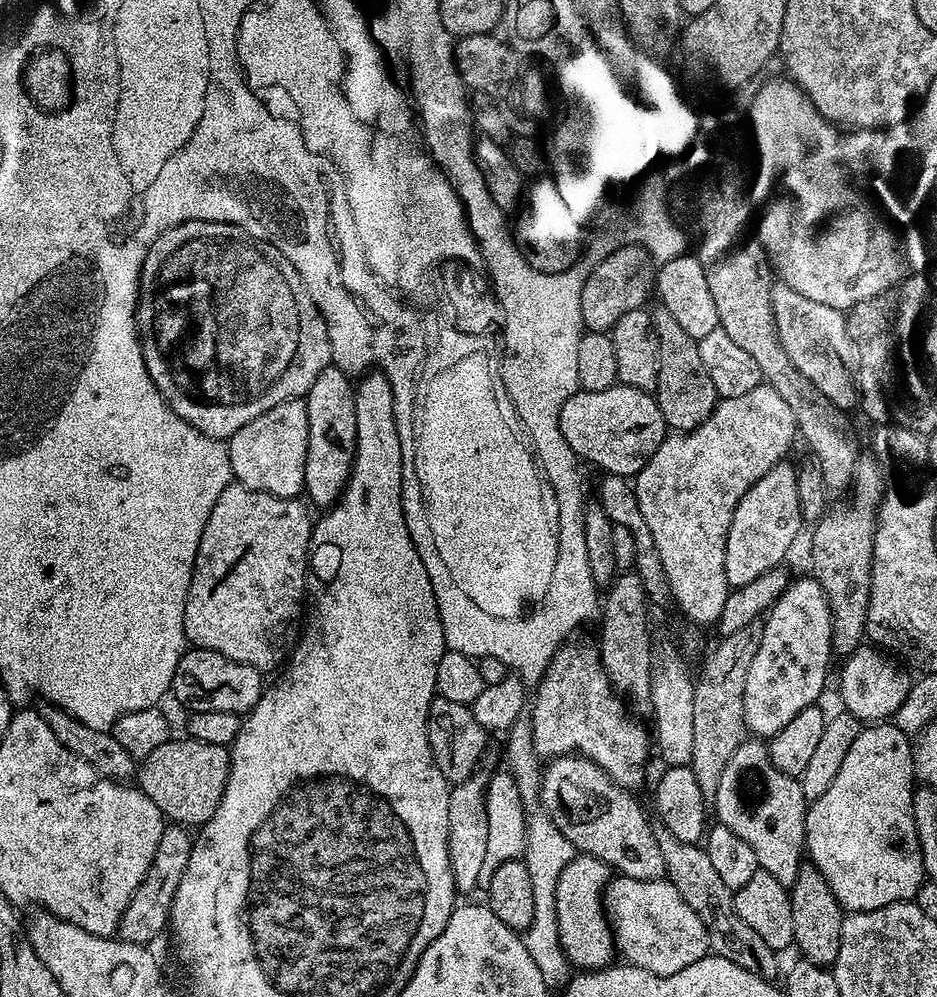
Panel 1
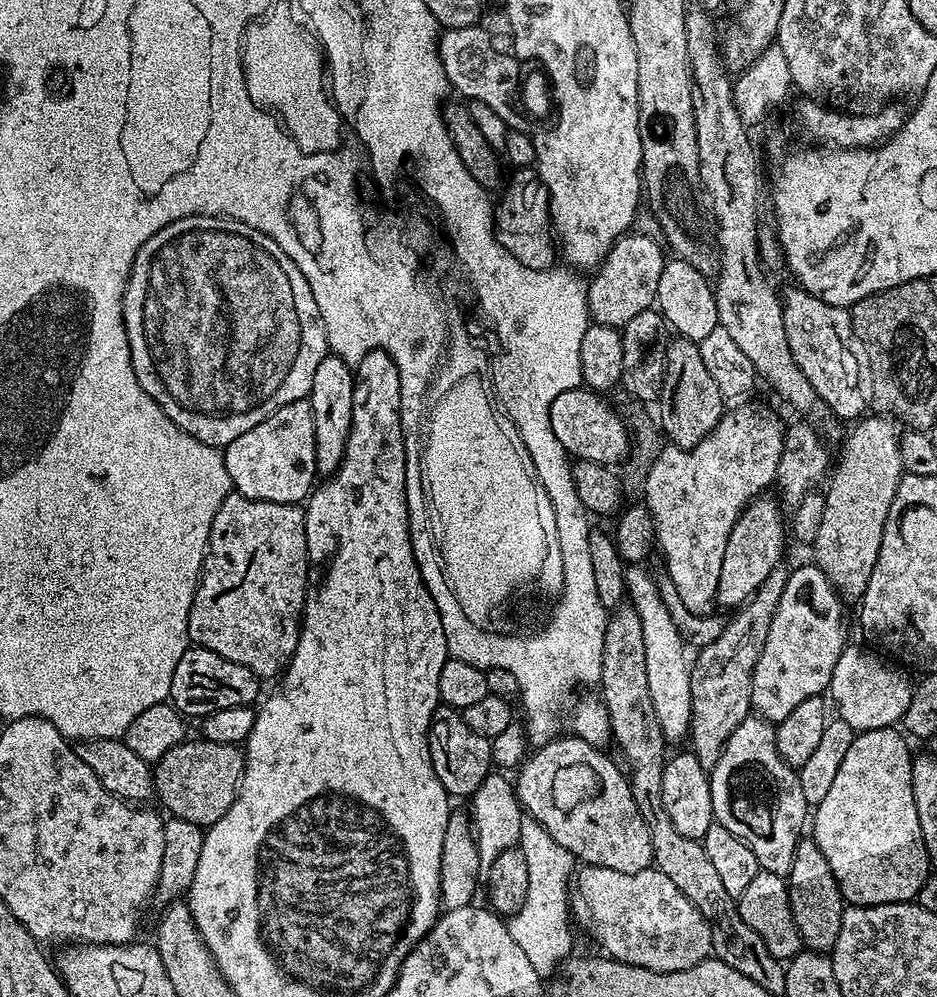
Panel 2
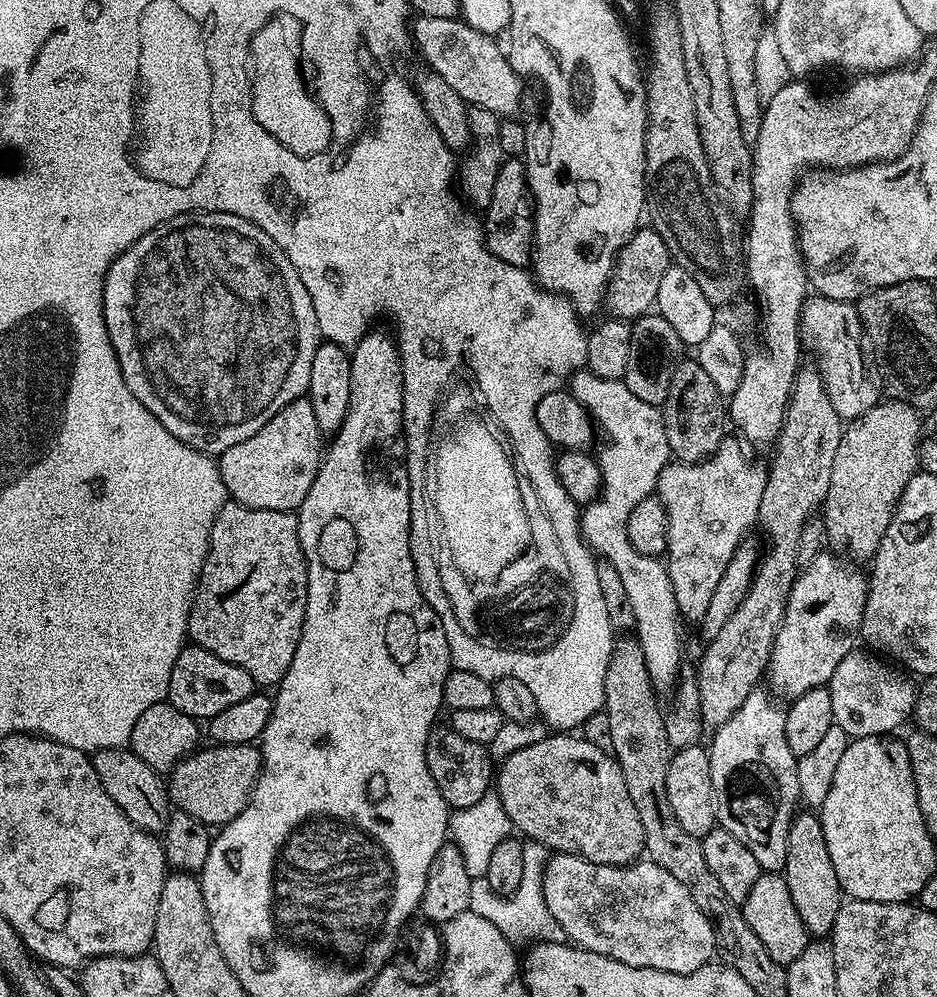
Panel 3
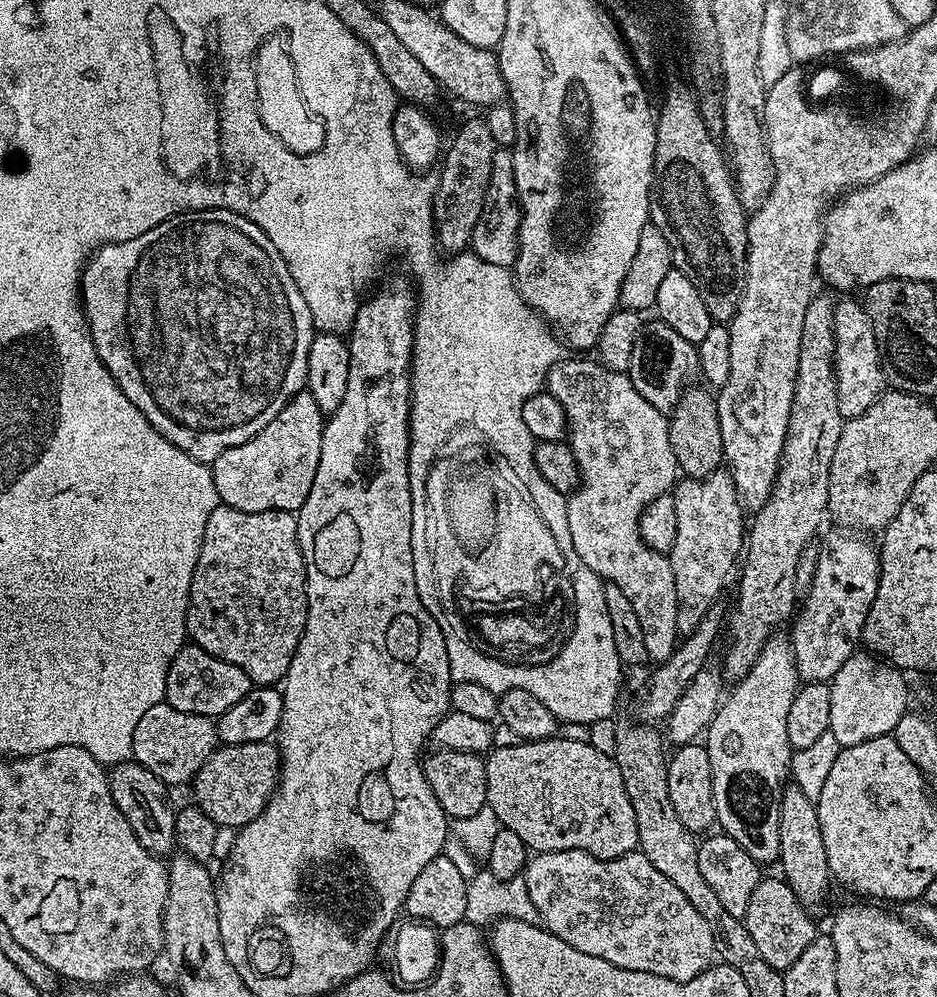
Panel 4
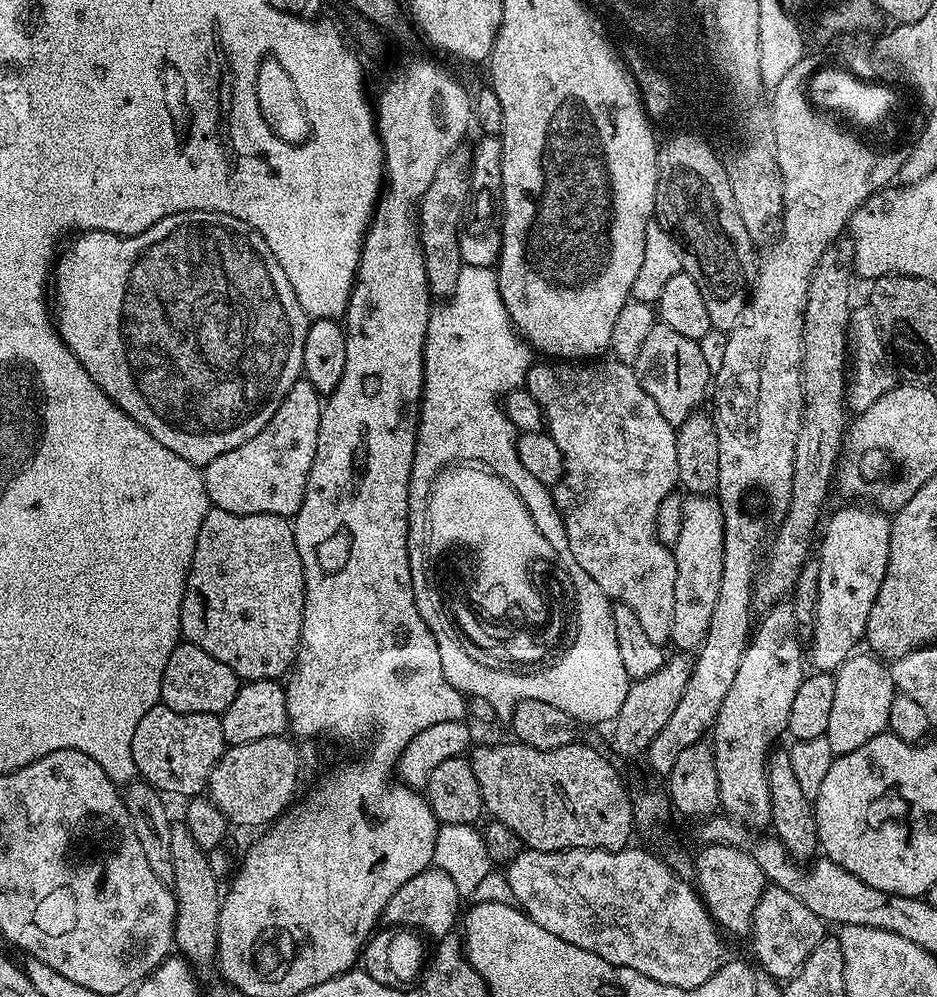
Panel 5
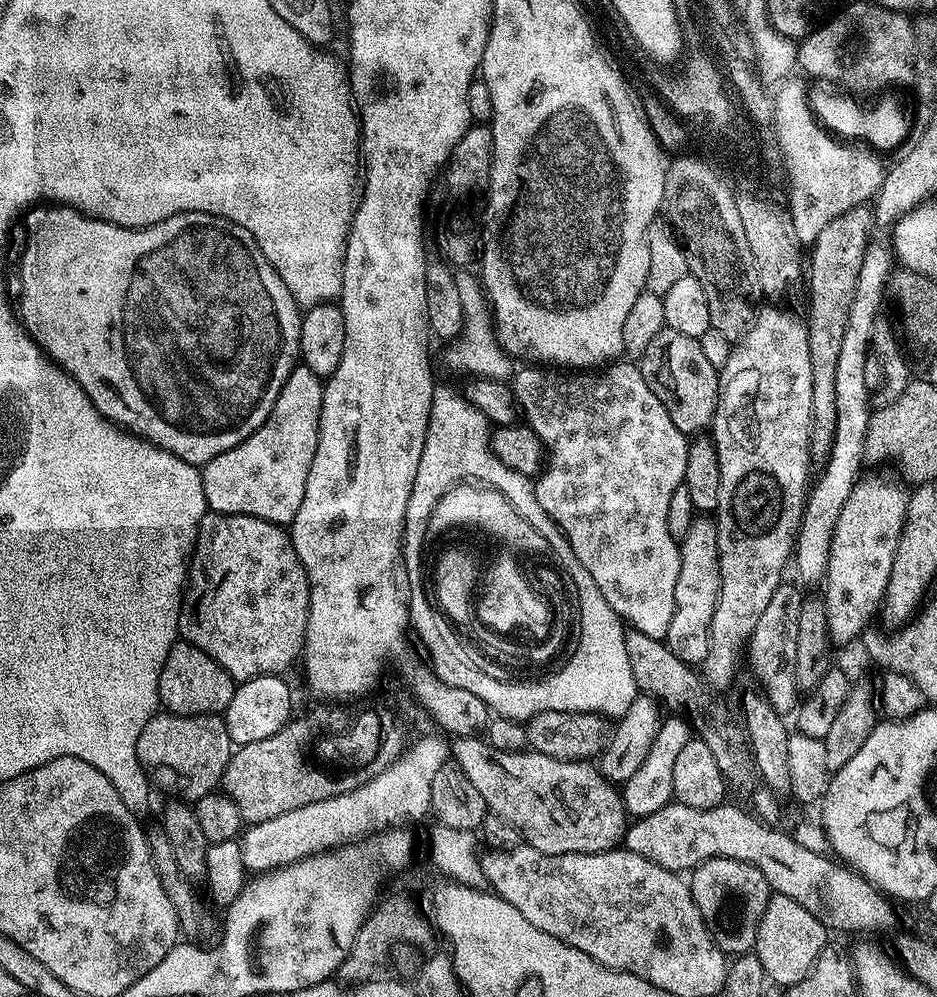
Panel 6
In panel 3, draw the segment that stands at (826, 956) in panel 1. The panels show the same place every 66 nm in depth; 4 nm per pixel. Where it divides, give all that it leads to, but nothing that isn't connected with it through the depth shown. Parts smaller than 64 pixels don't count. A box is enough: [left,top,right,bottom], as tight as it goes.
[782,810,842,937]

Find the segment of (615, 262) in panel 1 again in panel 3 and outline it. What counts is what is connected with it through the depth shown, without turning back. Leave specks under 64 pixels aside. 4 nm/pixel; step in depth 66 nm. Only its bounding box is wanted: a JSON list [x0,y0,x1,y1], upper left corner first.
[603,226,672,322]

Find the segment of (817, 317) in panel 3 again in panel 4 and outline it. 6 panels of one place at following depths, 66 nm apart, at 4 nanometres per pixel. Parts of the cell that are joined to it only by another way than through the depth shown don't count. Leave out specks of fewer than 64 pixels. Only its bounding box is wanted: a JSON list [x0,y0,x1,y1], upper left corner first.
[834,299,886,420]

